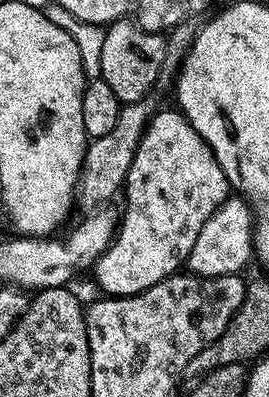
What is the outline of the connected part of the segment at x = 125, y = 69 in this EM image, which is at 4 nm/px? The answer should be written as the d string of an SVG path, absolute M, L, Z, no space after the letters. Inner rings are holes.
M115 22L104 31L101 46L101 70L99 76L109 82L113 94L117 94L120 105L132 104L144 99L147 91L159 80L165 61L165 40L162 35L148 32L142 27L134 28L128 22Z

